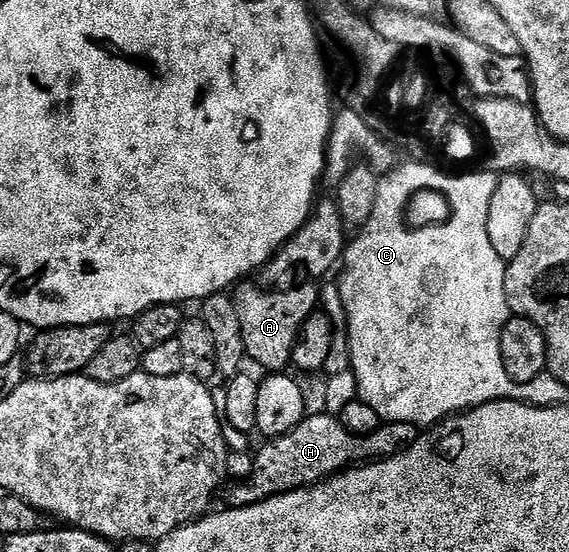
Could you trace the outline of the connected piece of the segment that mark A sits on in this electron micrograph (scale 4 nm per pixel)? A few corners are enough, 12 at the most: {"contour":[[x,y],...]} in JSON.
{"contour":[[314,282],[233,291],[241,337],[267,373],[291,367]]}

